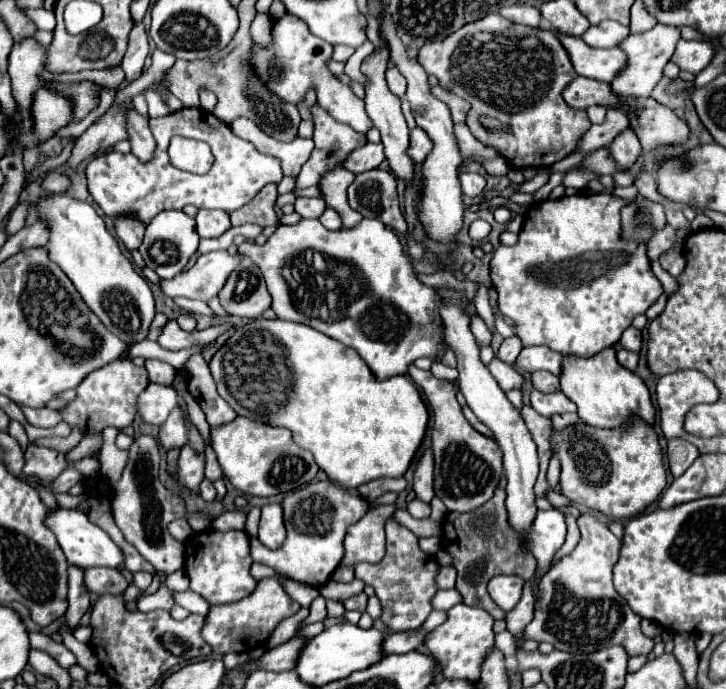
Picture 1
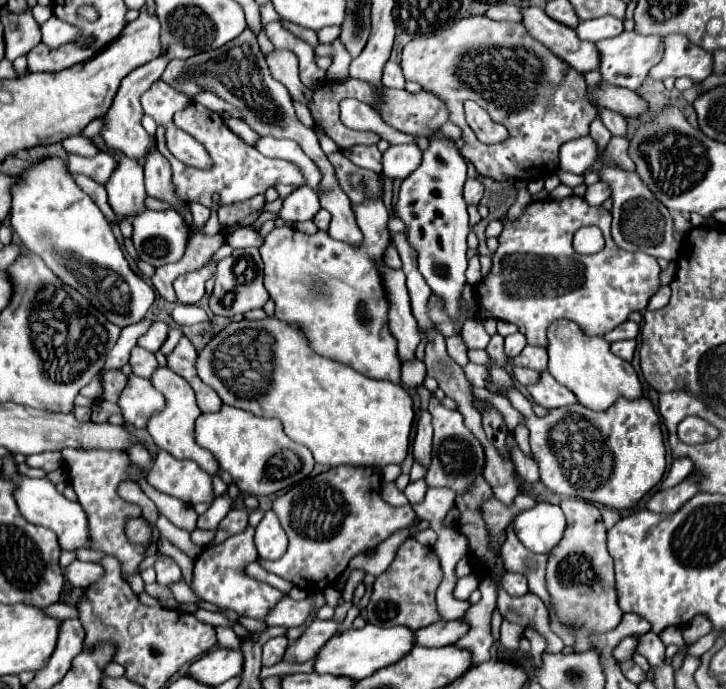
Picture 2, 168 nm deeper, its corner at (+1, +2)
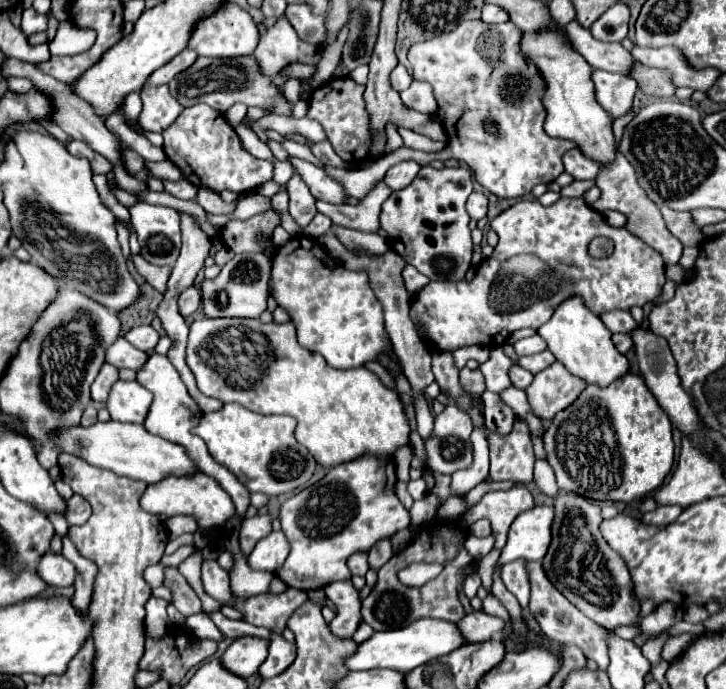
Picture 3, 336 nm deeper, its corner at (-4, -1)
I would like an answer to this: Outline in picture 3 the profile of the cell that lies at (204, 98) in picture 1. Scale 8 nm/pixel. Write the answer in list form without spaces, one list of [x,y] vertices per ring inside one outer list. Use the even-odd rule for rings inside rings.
[[[286,139],[285,141],[283,141],[282,147],[291,156],[306,160],[321,168],[324,166],[324,164],[312,154],[310,148],[297,143],[292,139]]]

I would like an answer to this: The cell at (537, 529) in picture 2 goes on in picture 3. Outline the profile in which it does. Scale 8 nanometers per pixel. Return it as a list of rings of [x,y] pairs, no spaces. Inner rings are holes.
[[[534,506],[522,512],[510,526],[508,542],[500,554],[500,566],[514,558],[542,560],[550,546],[554,506]]]

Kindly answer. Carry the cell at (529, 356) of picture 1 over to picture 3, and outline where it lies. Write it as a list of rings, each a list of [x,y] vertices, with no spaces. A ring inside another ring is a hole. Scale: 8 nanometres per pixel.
[[[544,350],[544,352],[538,352],[538,354],[534,354],[534,356],[524,356],[524,358],[520,358],[520,360],[518,360],[518,366],[522,366],[522,368],[530,370],[532,374],[536,374],[536,372],[544,370],[546,366],[550,366],[554,360],[556,360],[554,354],[550,354],[550,350]]]

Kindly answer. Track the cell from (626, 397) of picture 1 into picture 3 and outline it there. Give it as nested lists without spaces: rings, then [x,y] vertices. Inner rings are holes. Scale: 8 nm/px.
[[[570,298],[568,302],[562,302],[562,306],[556,308],[550,322],[538,328],[538,334],[546,340],[548,350],[556,356],[556,360],[562,362],[570,374],[582,378],[586,384],[608,386],[610,382],[622,378],[630,370],[628,358],[622,356],[612,344],[610,330],[606,330],[604,322],[598,316],[586,310],[580,298]]]

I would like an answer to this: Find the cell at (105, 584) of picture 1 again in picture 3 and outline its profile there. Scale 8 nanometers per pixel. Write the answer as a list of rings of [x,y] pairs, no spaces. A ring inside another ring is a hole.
[[[52,552],[42,556],[36,570],[38,570],[38,576],[46,580],[50,586],[72,586],[74,578],[78,576],[78,570],[74,568],[72,562]]]

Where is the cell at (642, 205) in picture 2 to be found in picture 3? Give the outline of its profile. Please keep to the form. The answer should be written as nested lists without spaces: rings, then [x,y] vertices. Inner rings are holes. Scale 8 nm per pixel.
[[[616,150],[614,160],[606,162],[600,168],[600,172],[596,176],[596,186],[602,190],[602,194],[600,194],[598,202],[592,204],[594,210],[598,210],[598,212],[604,212],[604,210],[622,212],[628,218],[624,228],[630,230],[630,234],[642,238],[650,248],[658,250],[668,266],[678,264],[678,260],[682,256],[682,242],[670,234],[670,230],[668,230],[668,226],[666,226],[666,222],[660,214],[660,208],[654,202],[650,202],[648,194],[642,190],[642,186],[638,186],[636,172],[634,172],[634,168],[630,166],[630,162],[624,158],[624,154],[620,150]]]

